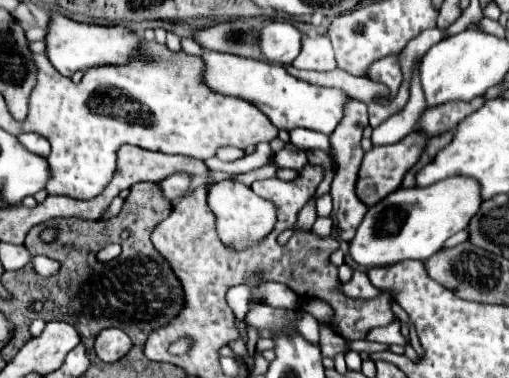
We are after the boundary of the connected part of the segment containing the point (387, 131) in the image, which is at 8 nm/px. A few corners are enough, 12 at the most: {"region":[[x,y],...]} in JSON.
{"region":[[413,70],[411,98],[399,114],[373,128],[373,146],[395,144],[413,132],[427,108]]}

